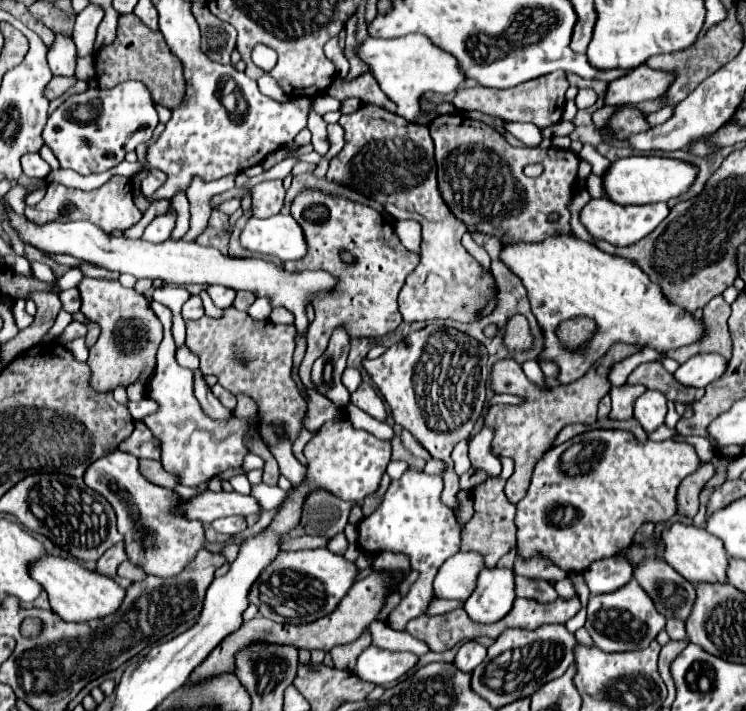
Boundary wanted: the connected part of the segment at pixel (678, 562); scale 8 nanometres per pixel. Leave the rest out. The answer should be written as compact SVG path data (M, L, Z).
M680 522L672 524L662 532L664 542L664 560L686 580L694 582L726 582L726 550L722 546L722 540L714 538L704 528L696 526L684 526Z

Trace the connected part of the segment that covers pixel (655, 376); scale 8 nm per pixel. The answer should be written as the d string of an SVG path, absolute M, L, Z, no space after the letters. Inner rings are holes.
M646 362L640 364L630 376L628 376L630 384L644 384L646 388L654 388L660 390L668 400L672 402L682 402L682 404L690 404L698 398L704 396L702 388L690 388L680 384L670 372L664 370L662 362Z

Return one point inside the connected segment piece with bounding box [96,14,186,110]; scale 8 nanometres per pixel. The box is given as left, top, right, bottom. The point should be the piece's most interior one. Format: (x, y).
(138, 53)

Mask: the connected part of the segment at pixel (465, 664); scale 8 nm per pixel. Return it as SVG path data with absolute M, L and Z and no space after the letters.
M470 640L460 646L454 664L466 672L472 672L484 658L486 658L486 648L482 644L478 644L476 640Z

